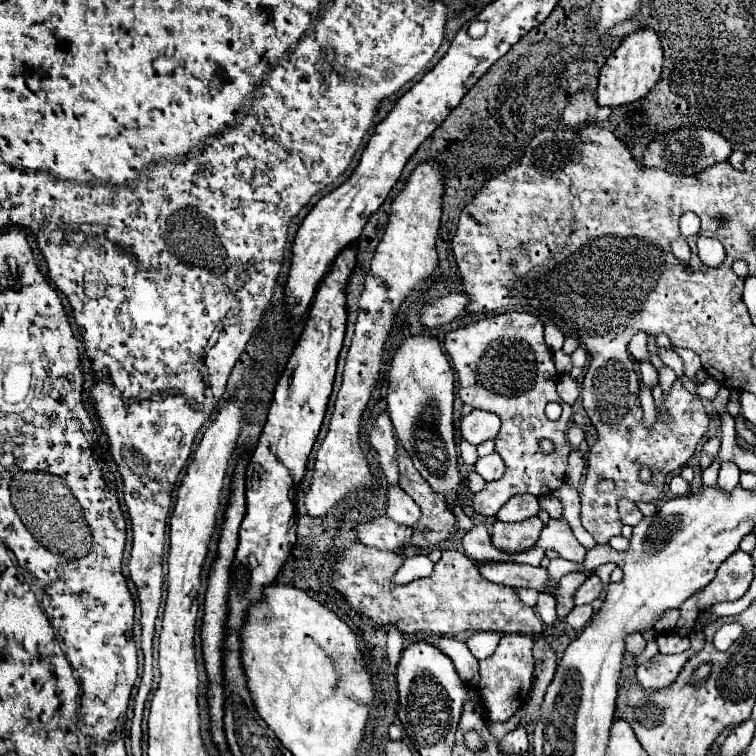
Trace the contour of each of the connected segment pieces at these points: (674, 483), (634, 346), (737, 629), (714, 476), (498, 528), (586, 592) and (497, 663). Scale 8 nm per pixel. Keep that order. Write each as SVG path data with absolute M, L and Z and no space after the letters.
M676 474L676 476L672 476L672 480L670 480L670 492L674 494L674 496L686 496L688 492L690 492L690 482L686 482L680 474Z
M638 332L632 340L630 340L630 354L638 360L638 362L642 362L642 360L650 360L650 354L648 354L648 346L646 346L646 342L648 342L648 336L644 334L644 332Z
M730 622L730 624L724 624L716 636L714 636L714 648L720 650L720 652L726 652L736 640L738 636L742 634L742 626L738 622Z
M716 458L716 460L714 460L708 468L706 468L706 470L703 470L702 480L704 485L717 483L720 464L720 460Z
M538 516L518 522L518 524L508 524L508 522L498 520L492 530L492 542L496 548L500 548L504 552L526 550L536 544L542 528L544 528L544 524Z
M598 576L588 578L588 582L584 586L580 586L580 590L576 592L574 604L592 604L600 596L600 590L602 590L600 578Z
M522 634L516 636L502 636L496 652L490 658L480 660L480 694L484 708L488 710L488 718L492 722L506 722L524 702L532 686L534 678L534 656L532 656L532 638L524 638Z

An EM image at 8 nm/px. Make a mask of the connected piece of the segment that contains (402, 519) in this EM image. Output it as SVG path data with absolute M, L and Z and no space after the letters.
M388 486L388 508L386 514L404 526L416 528L416 524L420 522L420 508L418 504L400 488L400 486Z

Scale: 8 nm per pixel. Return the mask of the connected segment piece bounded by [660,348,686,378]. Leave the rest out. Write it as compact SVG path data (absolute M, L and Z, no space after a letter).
M660 348L660 360L662 360L666 366L670 366L670 368L676 372L676 376L678 376L678 378L684 378L686 366L684 366L684 360L682 360L676 352Z

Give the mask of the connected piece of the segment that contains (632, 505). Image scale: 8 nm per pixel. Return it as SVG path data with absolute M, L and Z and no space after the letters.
M628 498L618 500L618 512L620 512L622 522L628 524L628 526L636 526L636 524L640 524L644 520L644 514L638 510L636 502L628 500Z

